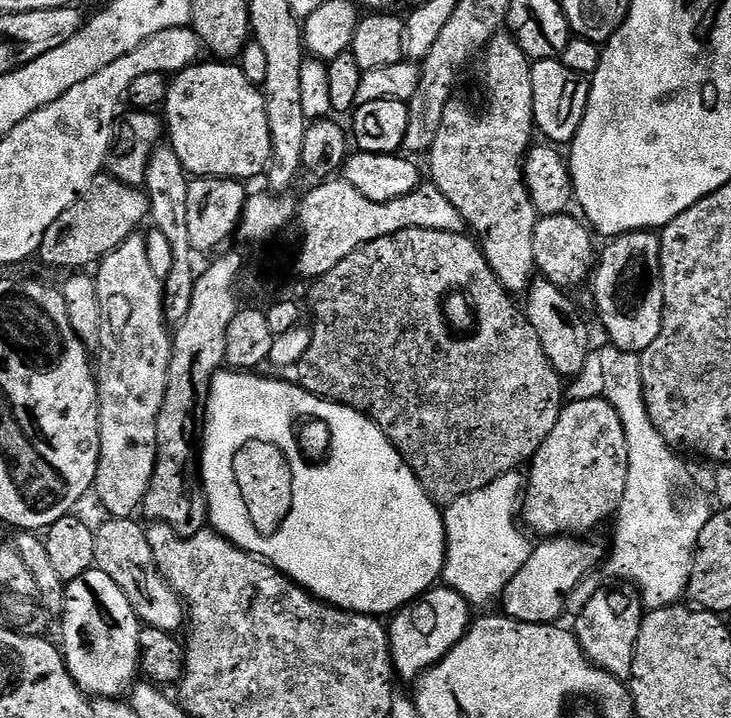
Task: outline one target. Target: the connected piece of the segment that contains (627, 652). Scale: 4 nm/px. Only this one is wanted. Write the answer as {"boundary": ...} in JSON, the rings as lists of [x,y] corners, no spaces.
{"boundary":[[[612,582],[608,585],[609,588],[597,587],[596,592],[586,602],[586,608],[580,616],[575,617],[574,635],[581,650],[592,663],[611,676],[628,678],[634,666],[635,646],[646,613],[644,598],[633,583]]]}

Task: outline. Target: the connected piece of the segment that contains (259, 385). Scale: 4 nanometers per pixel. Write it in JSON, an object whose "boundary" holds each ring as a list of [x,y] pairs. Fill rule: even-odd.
{"boundary":[[[221,370],[212,380],[212,389],[208,392],[206,419],[202,424],[202,455],[198,460],[198,472],[200,468],[201,474],[204,475],[202,491],[208,500],[207,523],[219,536],[225,536],[243,552],[272,564],[289,580],[305,588],[309,594],[325,604],[332,604],[344,612],[357,612],[363,616],[377,618],[399,612],[405,604],[410,604],[424,595],[441,579],[444,559],[448,553],[443,511],[438,507],[437,501],[420,485],[420,479],[400,457],[400,451],[388,441],[387,434],[371,417],[344,404],[315,396],[299,383],[271,380],[268,376],[260,375],[264,374],[257,374],[252,370]]]}

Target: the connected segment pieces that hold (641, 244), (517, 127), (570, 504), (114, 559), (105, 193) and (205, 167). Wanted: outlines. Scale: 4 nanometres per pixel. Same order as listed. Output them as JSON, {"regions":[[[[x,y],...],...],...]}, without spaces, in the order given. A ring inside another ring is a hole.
{"regions":[[[[645,230],[615,237],[609,244],[612,245],[601,256],[599,253],[598,263],[594,268],[596,281],[592,284],[592,292],[596,295],[596,312],[612,339],[609,340],[611,347],[639,354],[648,349],[650,342],[654,342],[654,338],[658,338],[662,330],[664,291],[660,277],[660,238],[655,231]]],[[[511,34],[493,36],[483,56],[484,92],[488,95],[488,105],[484,112],[475,112],[466,101],[460,98],[451,100],[446,106],[446,114],[442,114],[442,126],[438,126],[438,135],[434,138],[434,146],[428,149],[426,159],[432,171],[431,183],[440,188],[461,215],[500,285],[510,294],[524,294],[536,272],[534,230],[538,213],[524,174],[525,156],[534,144],[532,132],[534,136],[537,131],[532,85],[533,61],[516,45],[516,38]]],[[[576,400],[565,403],[560,409],[560,417],[554,426],[554,430],[546,438],[546,442],[542,442],[542,446],[532,457],[530,467],[526,472],[526,487],[522,493],[522,520],[529,524],[534,531],[537,532],[537,537],[551,538],[554,536],[575,536],[583,537],[585,534],[592,534],[599,524],[604,524],[613,519],[617,515],[620,508],[620,503],[623,500],[623,495],[626,491],[626,476],[627,476],[627,446],[626,446],[626,430],[622,430],[622,418],[618,411],[617,405],[612,404],[608,400]]],[[[108,518],[105,521],[101,528],[95,529],[95,567],[114,578],[122,594],[126,594],[130,606],[147,627],[179,633],[179,628],[181,631],[186,624],[184,602],[158,570],[145,525],[135,524],[137,521],[132,518]]],[[[101,174],[96,176],[91,186],[60,215],[58,222],[54,222],[54,226],[50,226],[50,230],[46,230],[38,258],[46,264],[53,264],[56,268],[72,268],[68,270],[83,269],[80,268],[83,264],[93,263],[92,265],[95,265],[105,256],[111,254],[118,246],[122,246],[122,242],[126,242],[126,238],[137,235],[139,228],[136,227],[143,220],[147,221],[149,216],[150,207],[147,191],[131,184],[124,184],[113,176]]],[[[204,63],[191,64],[171,77],[168,96],[162,105],[170,147],[192,178],[223,176],[226,180],[249,182],[255,176],[263,177],[272,160],[263,91],[246,78],[239,63]]]]}

